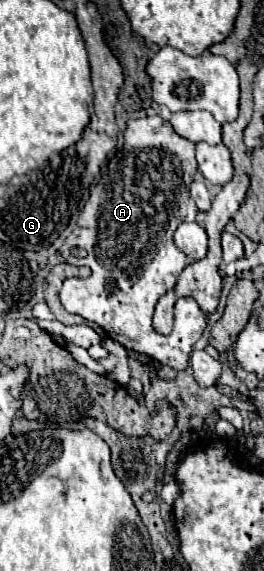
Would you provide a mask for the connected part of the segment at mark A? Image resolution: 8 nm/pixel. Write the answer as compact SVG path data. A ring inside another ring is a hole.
M159 115L143 117L143 119L129 119L127 129L123 133L123 161L111 169L111 175L103 177L103 183L99 187L91 189L91 197L81 209L77 227L73 229L71 237L65 239L59 253L65 257L71 265L87 265L91 267L91 277L87 279L65 279L61 287L61 305L75 315L81 315L83 319L89 319L97 323L103 331L107 331L107 337L121 343L125 349L133 349L137 353L143 353L151 359L161 361L163 365L169 365L177 371L187 369L189 365L189 353L193 345L199 341L205 325L207 315L197 307L193 297L181 297L175 303L175 325L171 335L153 335L153 309L161 295L165 291L173 289L177 285L177 279L181 271L193 263L183 251L177 249L173 243L173 237L163 237L163 233L175 233L179 223L183 221L195 221L199 209L195 203L191 203L189 197L189 185L193 183L193 175L197 171L195 161L195 145L183 137L179 137L171 123L165 121ZM71 247L83 247L87 251L85 259L77 259L71 255Z

